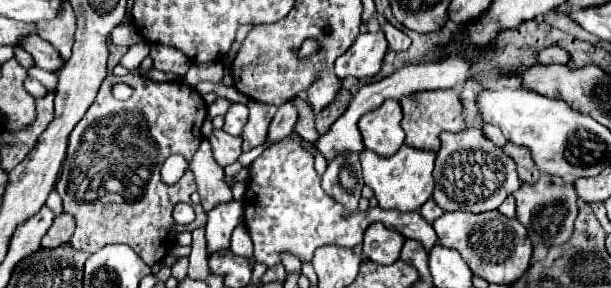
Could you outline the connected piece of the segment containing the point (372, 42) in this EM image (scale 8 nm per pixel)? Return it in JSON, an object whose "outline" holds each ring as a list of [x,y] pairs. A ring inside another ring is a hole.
{"outline":[[[381,30],[359,34],[357,40],[353,42],[351,50],[347,50],[335,62],[335,74],[339,78],[375,76],[381,70],[385,54],[387,54],[387,40]]]}

